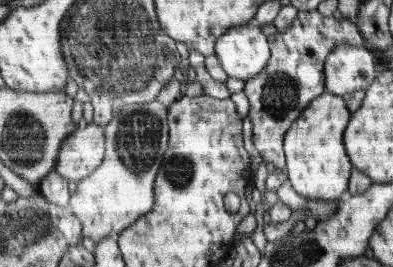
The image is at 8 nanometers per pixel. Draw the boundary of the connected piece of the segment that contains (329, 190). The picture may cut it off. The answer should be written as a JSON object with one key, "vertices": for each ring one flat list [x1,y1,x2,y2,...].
{"vertices":[[323,93,302,118,298,117,298,126,288,130,285,136,285,153,287,156,287,178,302,198,308,200,339,200,346,195,353,166,346,155,342,136,348,124,350,112,340,97]]}

